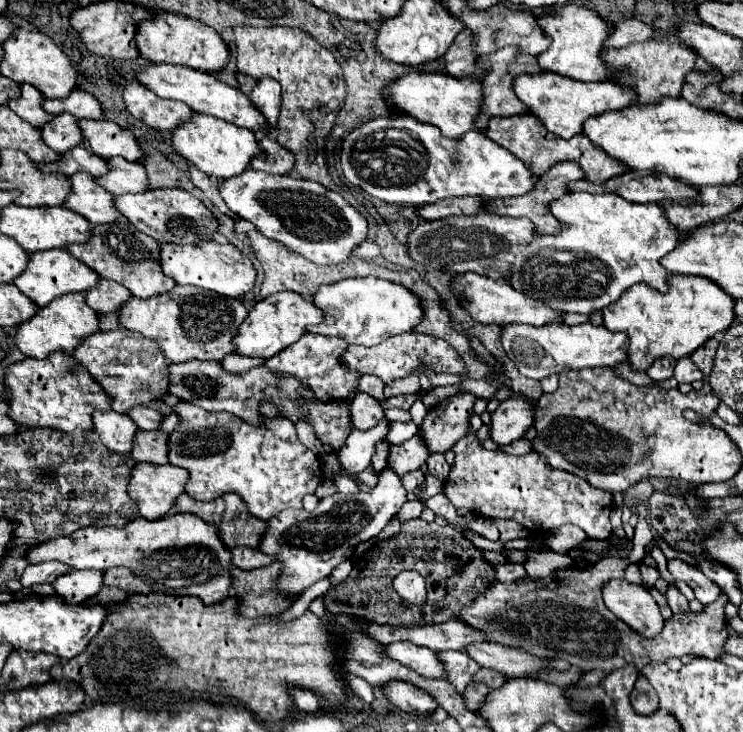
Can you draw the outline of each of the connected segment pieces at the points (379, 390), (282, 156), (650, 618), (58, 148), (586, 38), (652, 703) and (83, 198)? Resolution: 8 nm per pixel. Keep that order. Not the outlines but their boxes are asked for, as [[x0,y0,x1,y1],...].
[[345,376,385,404],[251,134,293,174],[603,578,663,636],[39,114,81,154],[537,4,613,82],[631,676,659,714],[63,172,121,224]]

